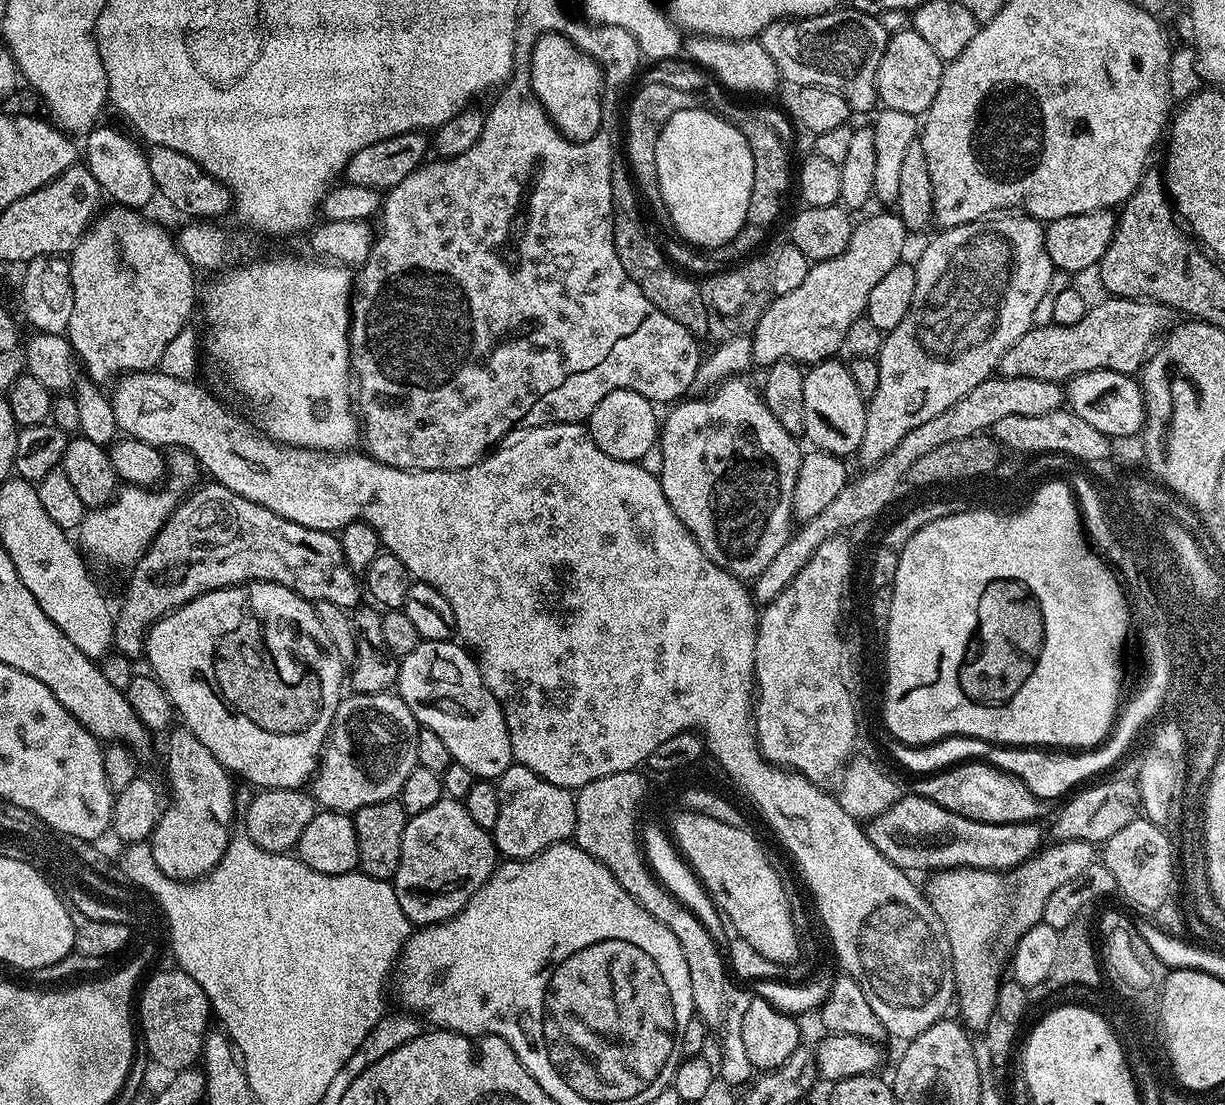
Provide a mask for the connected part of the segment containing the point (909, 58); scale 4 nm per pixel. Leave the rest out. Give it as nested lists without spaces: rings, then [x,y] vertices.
[[[911,30],[891,33],[886,54],[882,54],[882,62],[878,62],[876,94],[879,103],[890,110],[902,110],[902,114],[923,117],[934,102],[934,94],[938,94],[945,67],[945,61],[934,54],[922,34]]]

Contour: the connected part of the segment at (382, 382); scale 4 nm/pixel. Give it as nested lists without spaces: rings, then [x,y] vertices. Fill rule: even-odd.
[[[524,60],[517,61],[513,65],[511,76],[507,82],[499,89],[500,97],[492,104],[492,109],[487,109],[484,117],[484,129],[478,138],[478,142],[474,142],[474,146],[470,146],[470,150],[466,150],[466,154],[458,154],[452,160],[433,159],[431,162],[425,162],[419,168],[415,168],[406,178],[402,178],[402,182],[398,182],[398,186],[387,189],[386,195],[382,200],[382,207],[378,213],[378,221],[380,220],[380,228],[375,233],[372,241],[372,249],[367,258],[364,259],[362,267],[359,269],[358,275],[354,280],[354,295],[352,298],[352,326],[348,330],[348,349],[352,355],[352,374],[354,377],[354,404],[358,409],[358,419],[362,429],[362,444],[365,444],[367,455],[372,459],[382,462],[391,468],[411,468],[413,472],[425,472],[426,470],[458,470],[459,468],[469,468],[483,460],[489,455],[505,439],[504,435],[513,433],[515,429],[512,422],[517,420],[521,426],[526,422],[526,412],[528,406],[536,400],[542,398],[542,423],[544,424],[575,424],[577,422],[587,421],[588,416],[594,410],[594,406],[598,406],[598,402],[602,402],[602,398],[606,398],[606,394],[614,394],[614,390],[634,390],[638,394],[642,394],[647,400],[652,401],[657,406],[668,406],[673,402],[679,401],[681,398],[687,397],[693,391],[695,375],[698,372],[699,364],[702,359],[702,351],[700,352],[701,341],[694,334],[690,334],[690,330],[686,330],[686,326],[682,326],[682,322],[674,322],[674,318],[670,318],[670,314],[662,314],[662,310],[658,310],[658,306],[654,306],[654,302],[650,302],[650,298],[646,298],[646,294],[640,288],[640,283],[632,273],[624,269],[624,263],[618,258],[616,247],[614,246],[614,234],[608,236],[608,200],[612,197],[612,169],[608,166],[608,144],[616,138],[616,132],[612,130],[610,123],[603,123],[601,129],[590,140],[584,143],[576,143],[568,140],[549,119],[545,108],[542,107],[539,98],[535,96],[533,86],[530,83],[529,63]],[[508,278],[512,278],[514,282],[514,292],[510,296],[500,296],[500,298],[508,298],[510,308],[500,308],[494,310],[492,314],[492,330],[486,328],[486,318],[488,318],[488,308],[486,302],[480,300],[480,296],[474,296],[474,282],[480,284],[492,284],[492,282],[508,282]],[[436,282],[442,282],[442,286],[446,286],[444,282],[454,282],[456,286],[460,284],[460,288],[464,286],[464,292],[468,296],[468,310],[458,310],[458,312],[470,312],[468,320],[460,322],[460,330],[458,332],[448,332],[448,330],[436,330],[432,324],[428,326],[428,286],[436,286]],[[512,326],[512,340],[506,338],[508,332],[504,332],[506,328]]]

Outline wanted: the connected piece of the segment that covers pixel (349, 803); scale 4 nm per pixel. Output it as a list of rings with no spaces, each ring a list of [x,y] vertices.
[[[395,691],[345,695],[328,727],[320,763],[310,781],[312,799],[329,812],[355,814],[362,806],[399,797],[406,774],[418,767],[420,730],[410,706]]]

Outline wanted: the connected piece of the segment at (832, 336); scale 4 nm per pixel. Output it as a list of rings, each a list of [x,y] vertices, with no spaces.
[[[880,210],[877,216],[868,216],[864,221],[857,223],[852,229],[850,246],[838,254],[838,258],[829,260],[817,260],[809,267],[805,280],[790,290],[790,294],[776,296],[772,305],[764,311],[758,326],[750,337],[752,341],[752,358],[757,365],[767,366],[779,360],[795,360],[801,366],[821,364],[824,360],[831,360],[844,346],[846,330],[850,325],[865,315],[868,310],[870,290],[889,270],[901,263],[904,252],[904,243],[910,239],[908,227],[902,222],[899,214],[892,210]]]

